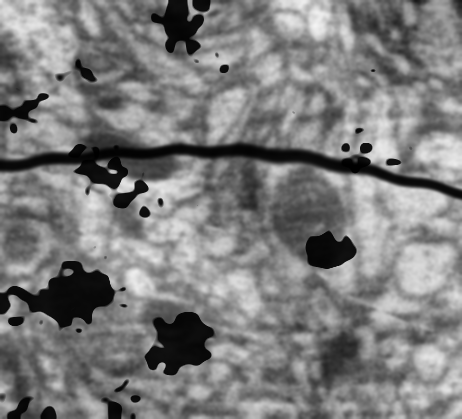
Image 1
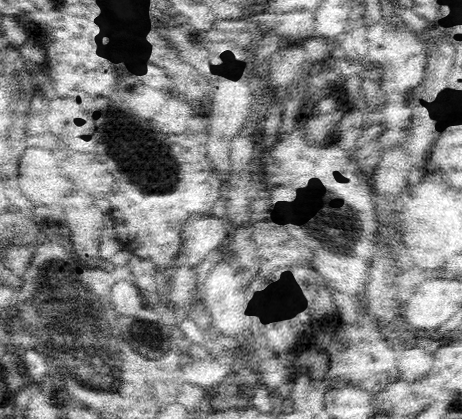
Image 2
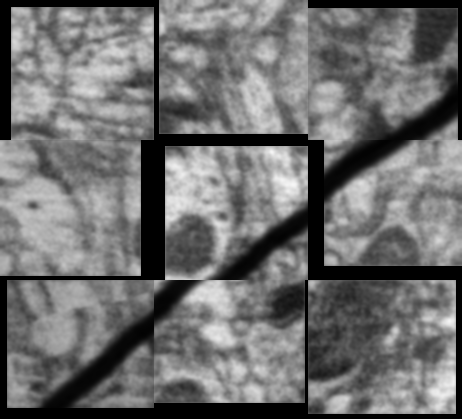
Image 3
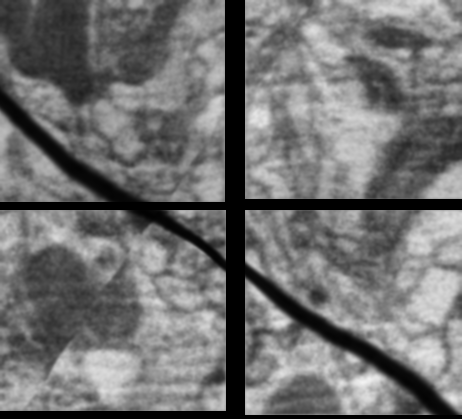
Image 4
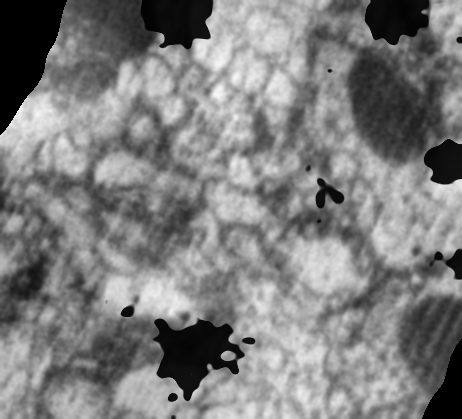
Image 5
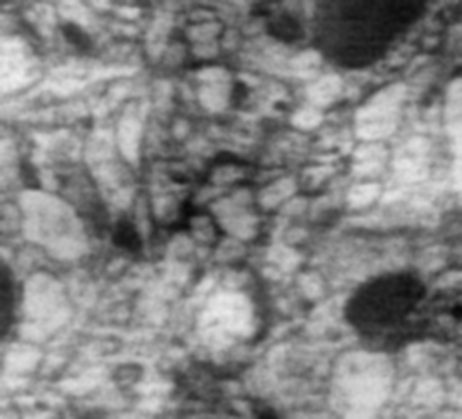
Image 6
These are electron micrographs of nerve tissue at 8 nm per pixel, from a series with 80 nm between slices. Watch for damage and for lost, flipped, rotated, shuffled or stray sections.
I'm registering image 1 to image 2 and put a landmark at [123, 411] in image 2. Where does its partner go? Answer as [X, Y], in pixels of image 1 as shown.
[152, 393]

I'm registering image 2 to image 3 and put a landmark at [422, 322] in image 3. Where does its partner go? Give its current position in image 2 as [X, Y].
[5, 339]

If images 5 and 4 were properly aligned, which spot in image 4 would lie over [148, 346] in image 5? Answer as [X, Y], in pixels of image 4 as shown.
[408, 179]

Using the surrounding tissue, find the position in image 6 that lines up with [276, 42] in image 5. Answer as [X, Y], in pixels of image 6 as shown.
[407, 171]

